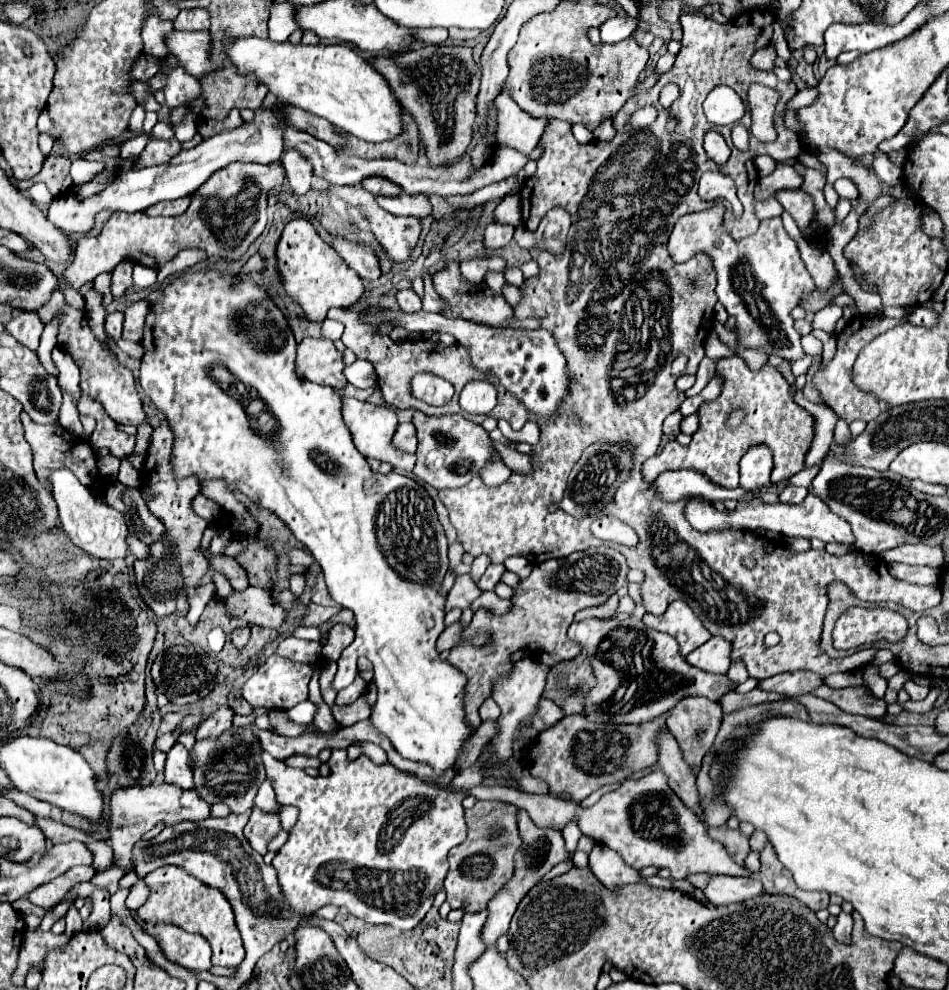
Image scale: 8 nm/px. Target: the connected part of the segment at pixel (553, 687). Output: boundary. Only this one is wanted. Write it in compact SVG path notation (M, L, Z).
M582 650L576 658L560 662L550 670L542 696L554 700L566 714L578 714L584 710L584 696L588 696L592 686L596 686L596 678Z

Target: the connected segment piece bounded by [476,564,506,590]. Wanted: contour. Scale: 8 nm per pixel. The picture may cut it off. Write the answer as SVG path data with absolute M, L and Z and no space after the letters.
M500 564L488 566L488 570L482 574L482 578L476 582L476 586L478 586L480 590L494 590L494 586L500 582L500 576L502 576L504 570L506 570L506 568L500 566Z

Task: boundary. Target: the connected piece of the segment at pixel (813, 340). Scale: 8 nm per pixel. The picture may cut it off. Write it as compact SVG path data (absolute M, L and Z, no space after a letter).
M808 334L808 336L802 338L802 346L804 346L804 352L806 352L808 356L818 356L818 354L822 354L822 342L820 342L816 336L812 336L812 334Z

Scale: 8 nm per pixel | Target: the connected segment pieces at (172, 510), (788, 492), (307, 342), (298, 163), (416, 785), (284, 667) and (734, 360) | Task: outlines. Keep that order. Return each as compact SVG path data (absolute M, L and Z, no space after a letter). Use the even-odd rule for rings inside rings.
M160 420L160 424L156 426L156 430L152 434L152 444L150 444L150 450L148 450L148 456L146 456L146 462L142 468L142 482L146 482L152 492L152 500L148 502L148 508L166 526L166 540L164 542L160 540L150 546L152 558L134 562L138 590L140 590L142 598L146 600L148 608L156 616L172 614L176 610L178 594L186 594L190 598L194 594L194 590L198 588L200 578L210 568L210 564L204 560L204 556L200 556L200 552L196 550L204 530L208 528L208 522L204 518L200 518L190 506L194 496L200 492L200 480L198 478L182 478L180 482L176 482L176 478L172 478L172 464L170 464L172 442L174 442L174 438L172 438L168 420Z
M788 486L782 494L780 494L780 502L788 502L788 504L800 504L808 494L808 488L800 488L800 486Z
M304 338L298 344L296 370L306 380L322 386L330 386L336 390L342 390L346 386L346 378L342 374L344 370L342 354L334 348L332 340L326 338L322 340Z
M286 150L282 156L286 178L290 182L290 188L294 194L306 194L312 186L312 164L298 152L298 150Z
M332 750L332 756L328 760L330 768L332 768L332 774L322 778L312 778L308 776L304 770L298 770L298 768L290 768L286 766L284 762L280 760L274 760L268 752L262 752L262 760L264 760L264 766L266 766L266 774L268 774L268 780L272 782L272 788L276 792L276 796L280 796L280 804L290 804L290 806L296 806L300 810L298 814L298 822L294 824L294 828L288 832L288 840L286 844L276 852L274 860L272 860L272 866L276 868L278 872L278 878L280 878L280 886L282 886L282 892L286 896L286 902L290 904L290 908L296 912L296 914L314 914L318 912L322 906L326 904L334 904L334 906L344 906L348 908L354 916L362 918L364 922L368 924L386 924L386 926L392 926L392 928L398 928L398 930L412 930L416 924L420 924L420 920L428 914L428 910L432 908L432 902L434 902L434 894L442 888L442 882L446 878L446 872L448 872L448 852L450 848L458 846L460 842L464 842L466 838L466 822L464 822L464 808L462 808L462 800L466 796L466 790L470 790L472 786L478 786L484 778L482 778L482 768L484 764L480 764L480 760L472 766L472 768L466 768L462 770L454 780L454 788L456 792L448 792L448 790L442 790L442 788L434 788L434 786L428 786L424 782L420 782L418 778L414 776L408 776L400 770L396 770L394 766L390 764L384 764L384 766L376 766L368 756L360 756L358 760L348 760L346 756L346 750Z
M270 656L256 668L256 672L248 678L242 688L242 696L250 706L264 706L274 710L290 710L292 706L307 700L309 695L308 685L312 678L314 666L308 662L290 662L280 656Z
M738 356L718 360L716 372L724 376L724 390L716 400L700 406L700 428L692 436L692 442L688 446L680 446L676 440L668 442L660 454L644 462L644 478L654 480L666 470L690 468L706 474L718 486L738 488L738 462L752 444L766 444L774 452L772 482L798 474L804 468L804 456L814 438L814 418L792 400L786 378L770 364L764 364L754 372ZM732 410L746 412L744 420L736 428L726 426L726 418Z

